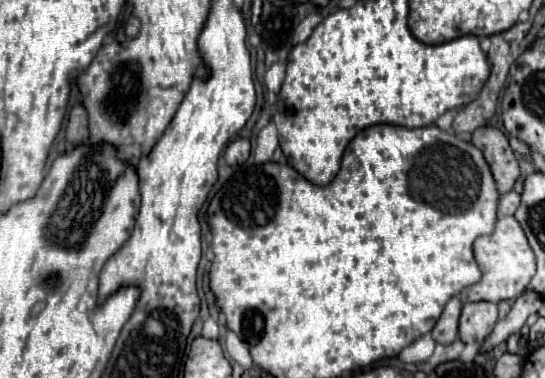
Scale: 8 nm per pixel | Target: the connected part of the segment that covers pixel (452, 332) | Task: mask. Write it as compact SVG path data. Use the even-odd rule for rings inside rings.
M451 298L447 302L441 318L437 320L437 324L435 324L433 332L431 332L435 342L439 342L439 344L453 344L457 340L461 308L463 308L463 302L459 298Z

